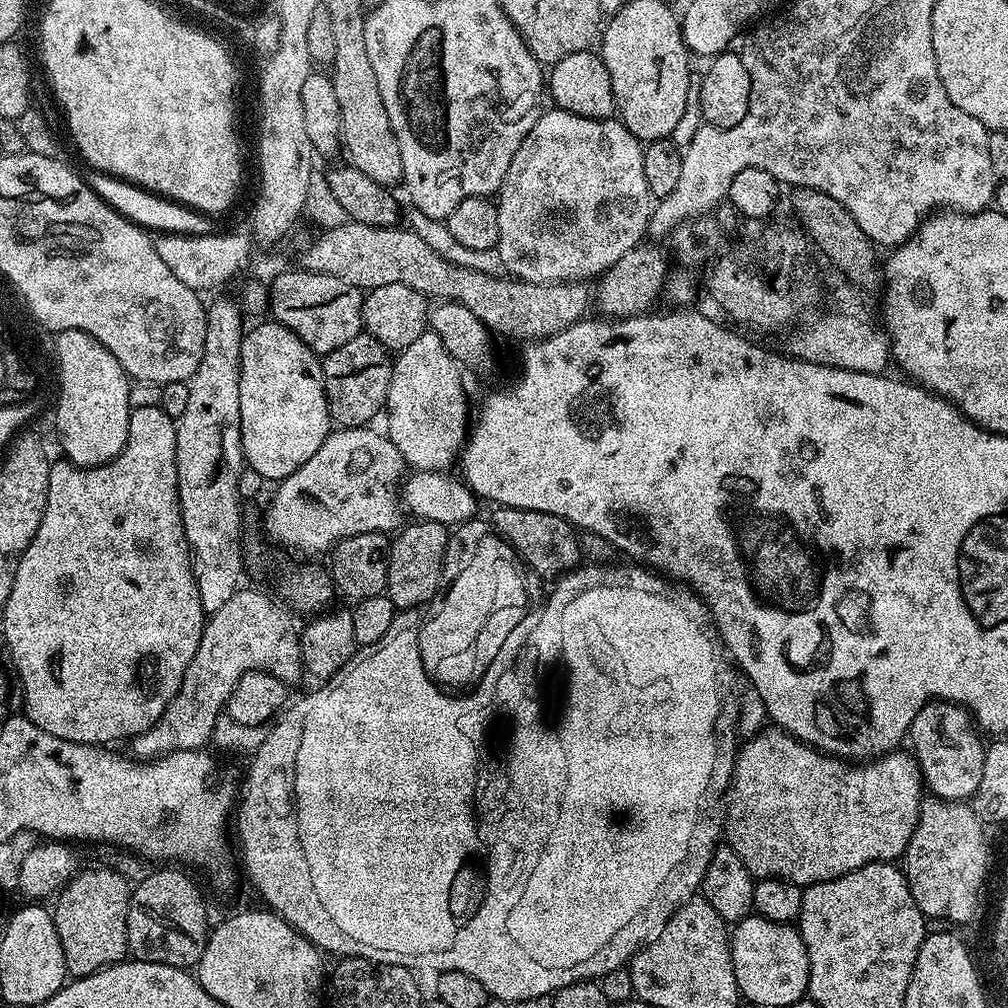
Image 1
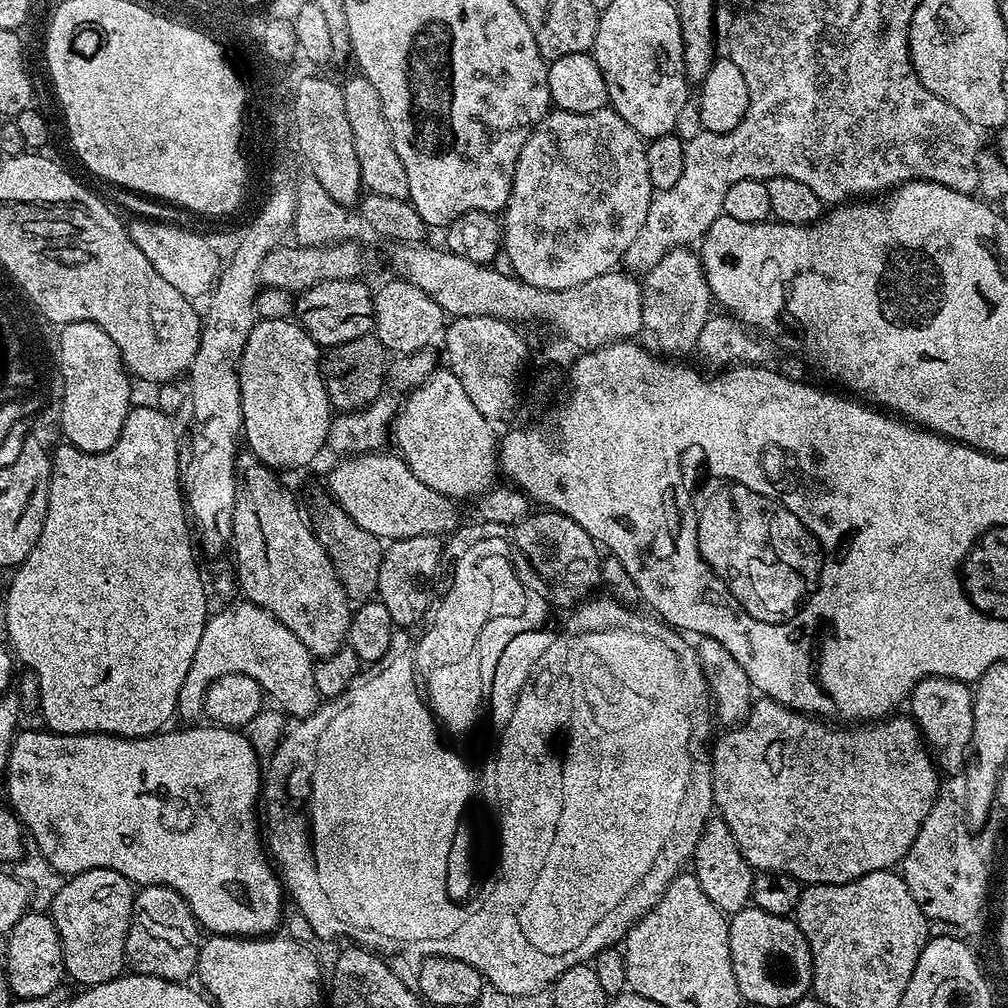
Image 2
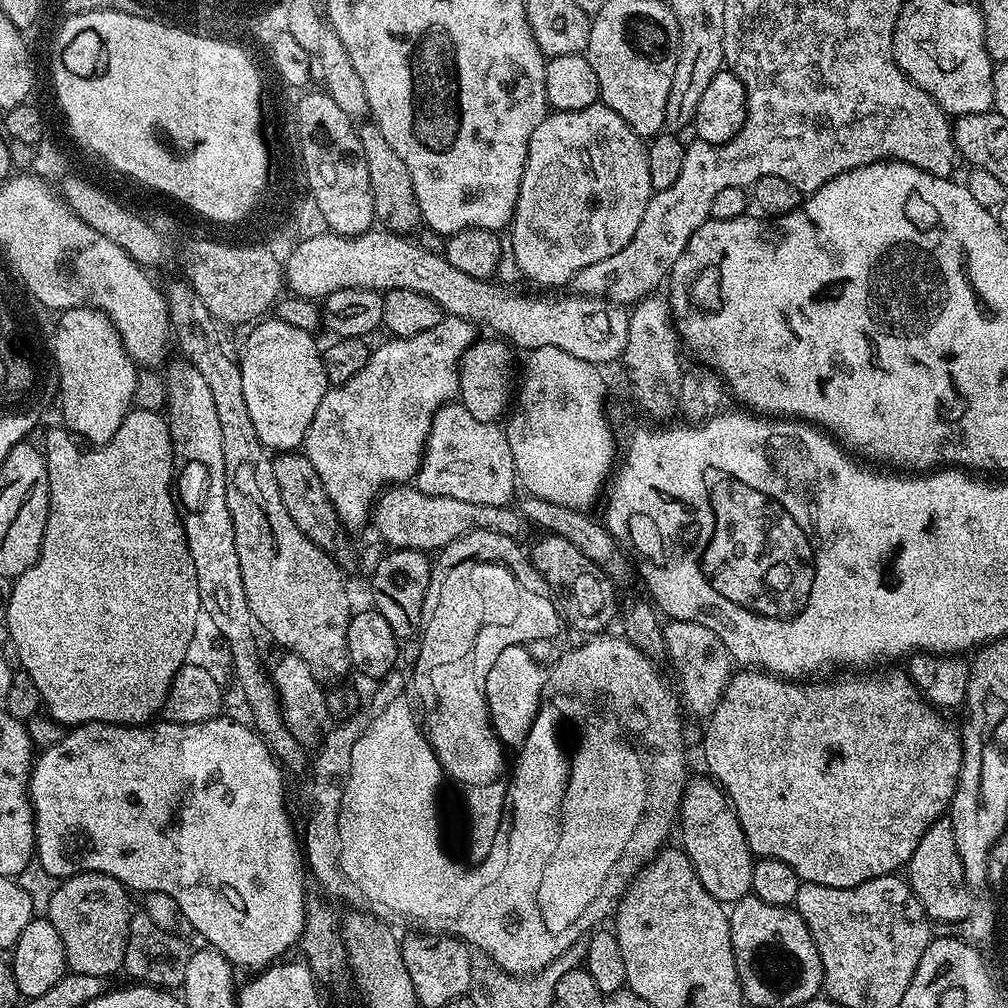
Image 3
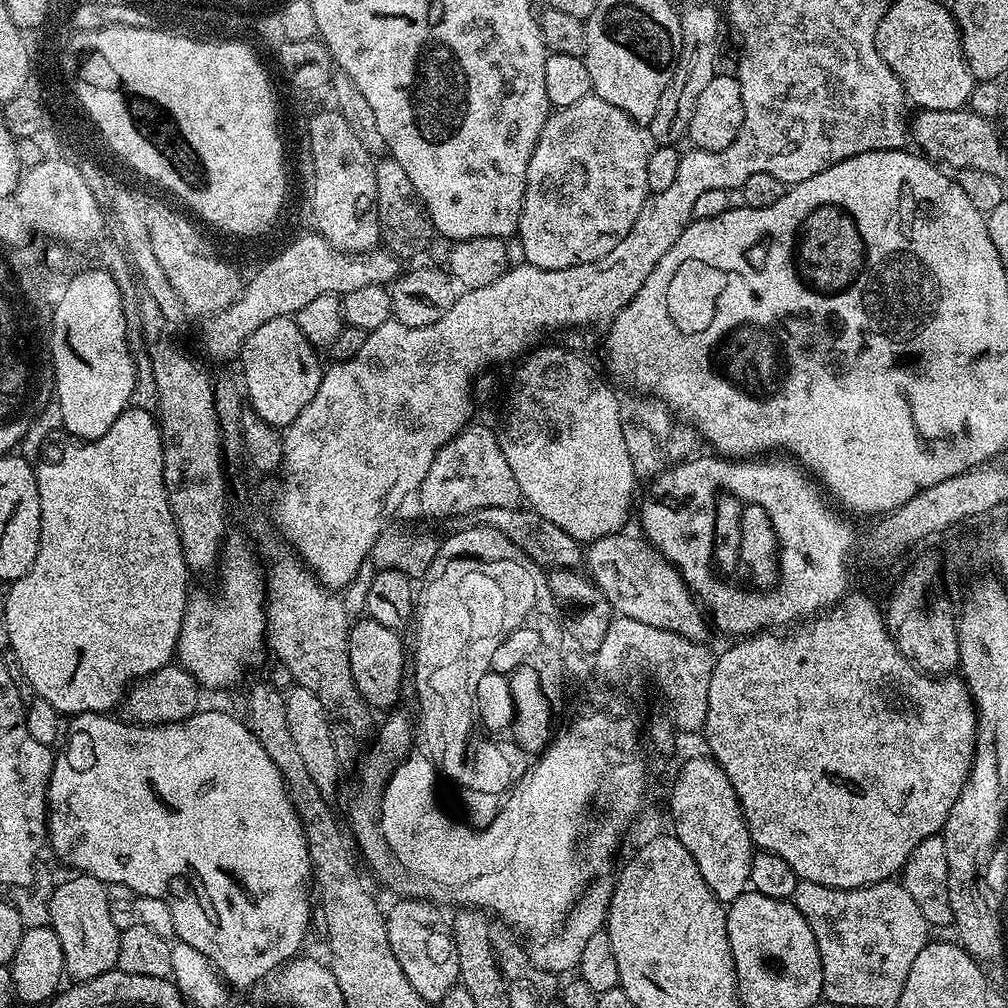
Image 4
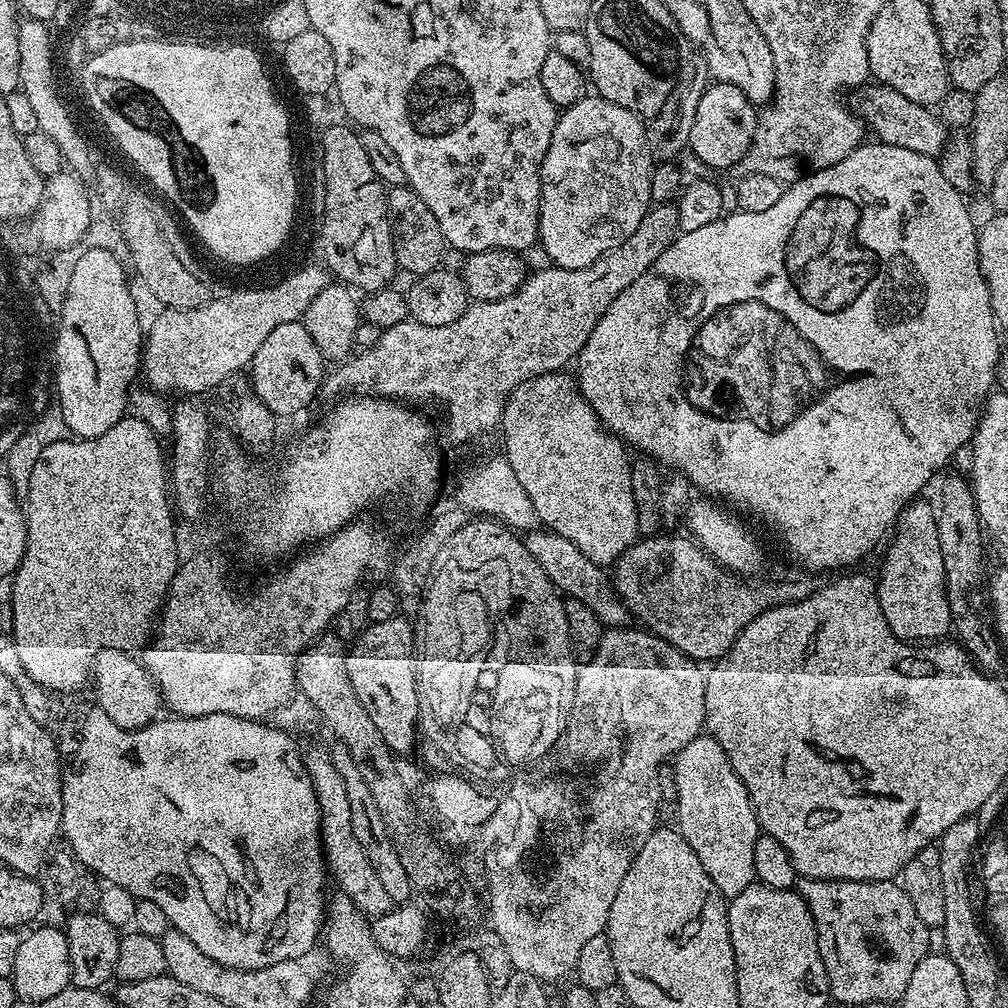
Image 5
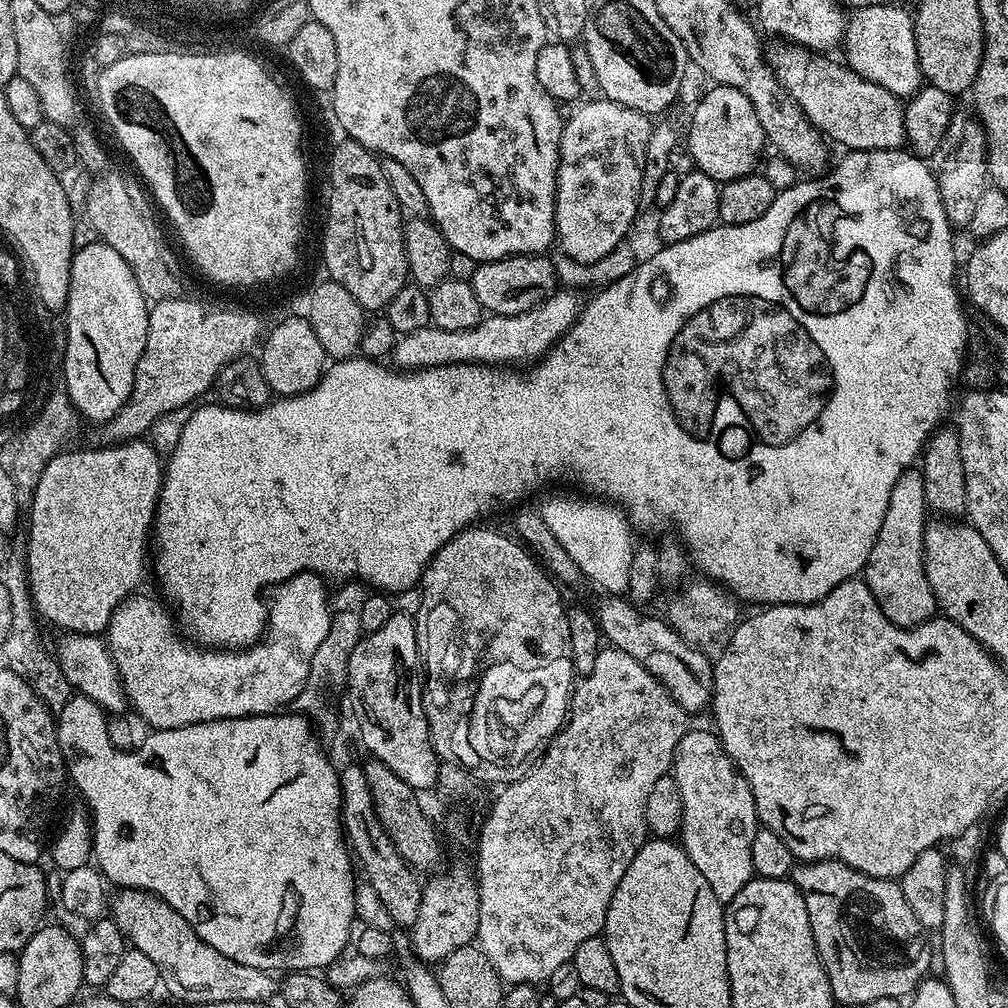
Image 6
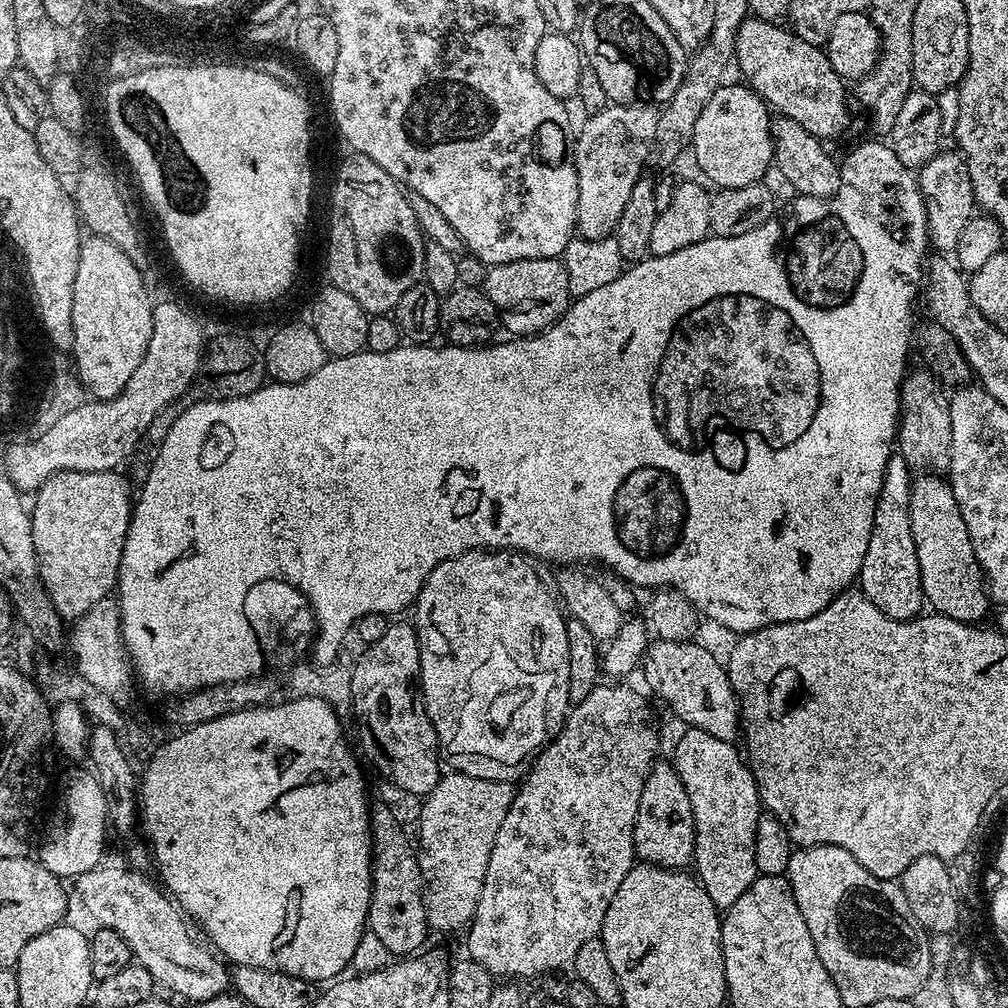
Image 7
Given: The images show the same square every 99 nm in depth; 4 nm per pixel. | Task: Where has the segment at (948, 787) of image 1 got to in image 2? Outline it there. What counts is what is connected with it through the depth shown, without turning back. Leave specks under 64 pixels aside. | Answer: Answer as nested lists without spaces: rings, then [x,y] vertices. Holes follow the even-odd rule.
[[[927,676],[918,680],[910,697],[910,715],[920,728],[927,747],[934,753],[939,767],[945,773],[959,773],[965,767],[970,755],[974,734],[973,689],[965,681],[949,676]],[[945,768],[945,769],[944,769]]]

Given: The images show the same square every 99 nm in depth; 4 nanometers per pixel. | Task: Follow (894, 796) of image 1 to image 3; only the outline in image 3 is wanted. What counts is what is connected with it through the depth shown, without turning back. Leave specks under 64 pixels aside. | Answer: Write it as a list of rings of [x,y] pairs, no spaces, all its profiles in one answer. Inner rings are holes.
[[[892,666],[889,672],[876,671],[872,670],[867,674],[840,674],[837,680],[832,680],[829,684],[816,684],[820,682],[785,680],[782,676],[773,676],[767,670],[740,670],[731,677],[724,696],[706,720],[708,729],[704,732],[704,764],[708,767],[707,775],[728,795],[728,801],[738,814],[738,822],[746,834],[746,842],[753,857],[778,858],[786,862],[786,866],[790,866],[790,870],[794,870],[801,881],[809,884],[853,888],[862,882],[870,882],[870,878],[899,873],[914,854],[918,842],[922,842],[924,831],[935,820],[941,819],[952,806],[962,770],[961,729],[940,717],[943,715],[916,689],[907,671],[900,669],[899,672],[896,666]]]

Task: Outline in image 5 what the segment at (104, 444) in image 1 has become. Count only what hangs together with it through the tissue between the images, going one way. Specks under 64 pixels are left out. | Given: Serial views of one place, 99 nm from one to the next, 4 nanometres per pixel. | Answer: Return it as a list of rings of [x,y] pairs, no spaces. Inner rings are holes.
[[[86,250],[86,254],[75,263],[72,273],[70,274],[70,286],[68,287],[68,293],[66,294],[66,302],[62,309],[62,314],[59,316],[58,323],[55,325],[55,330],[58,332],[58,338],[56,340],[57,346],[57,358],[54,363],[54,396],[58,401],[58,407],[62,418],[66,418],[66,426],[69,433],[73,437],[89,440],[90,438],[98,438],[102,434],[106,434],[106,430],[110,430],[110,426],[114,426],[118,421],[124,419],[126,415],[126,405],[128,402],[128,389],[133,387],[135,378],[137,379],[138,373],[142,368],[142,319],[135,312],[134,300],[131,298],[130,276],[122,265],[121,257],[115,256],[114,253],[110,253],[108,250]]]

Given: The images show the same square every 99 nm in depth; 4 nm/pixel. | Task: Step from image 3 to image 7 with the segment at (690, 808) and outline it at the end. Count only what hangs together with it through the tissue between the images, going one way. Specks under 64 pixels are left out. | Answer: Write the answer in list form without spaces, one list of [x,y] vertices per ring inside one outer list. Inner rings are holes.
[[[685,727],[683,731],[676,744],[674,767],[682,778],[682,786],[686,786],[696,823],[694,872],[706,894],[710,894],[710,902],[714,902],[718,910],[726,910],[734,906],[734,902],[738,902],[738,898],[742,898],[746,890],[750,890],[758,875],[754,862],[754,834],[758,818],[762,814],[760,792],[756,788],[756,777],[752,775],[745,757],[736,753],[735,743],[714,738],[714,734],[706,734],[706,730]]]

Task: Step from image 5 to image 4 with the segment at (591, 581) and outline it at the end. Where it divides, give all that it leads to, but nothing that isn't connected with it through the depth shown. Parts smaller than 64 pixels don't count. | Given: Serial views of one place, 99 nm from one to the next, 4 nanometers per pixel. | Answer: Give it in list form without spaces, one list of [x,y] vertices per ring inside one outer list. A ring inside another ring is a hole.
[[[490,506],[482,510],[474,510],[466,516],[459,517],[458,524],[460,528],[473,527],[498,530],[503,536],[510,538],[510,542],[514,542],[514,546],[518,546],[518,550],[525,552],[533,562],[545,569],[571,568],[576,570],[581,567],[582,544],[562,530],[561,527],[556,526],[528,506],[519,508]]]

